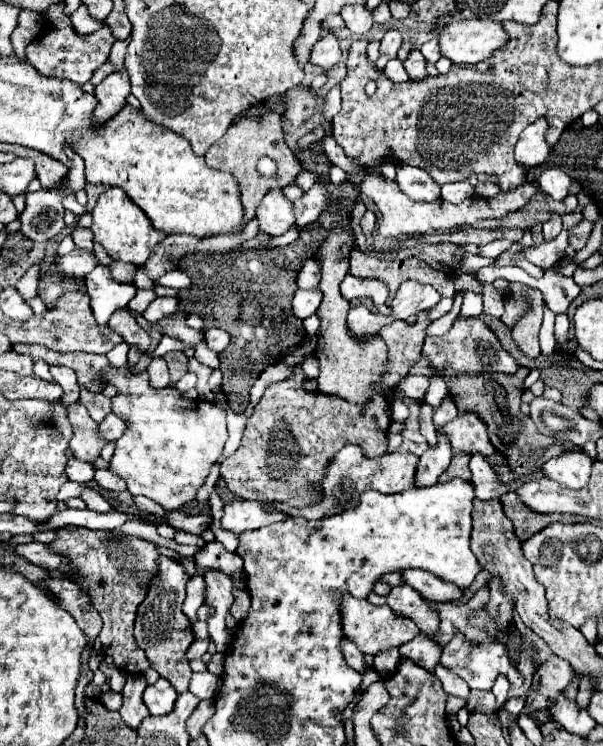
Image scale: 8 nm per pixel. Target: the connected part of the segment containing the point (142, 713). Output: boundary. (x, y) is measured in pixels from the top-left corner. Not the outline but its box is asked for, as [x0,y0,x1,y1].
[119,676,149,728]

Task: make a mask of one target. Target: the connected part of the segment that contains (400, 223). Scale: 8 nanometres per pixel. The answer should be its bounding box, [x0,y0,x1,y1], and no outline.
[359,172,539,240]

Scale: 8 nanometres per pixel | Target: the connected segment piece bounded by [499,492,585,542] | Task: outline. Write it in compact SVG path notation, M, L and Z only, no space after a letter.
M507 492L501 498L503 512L513 522L515 536L525 542L545 526L553 522L585 522L581 516L569 516L569 514L531 514L525 506L519 506L519 498L515 498L515 492Z

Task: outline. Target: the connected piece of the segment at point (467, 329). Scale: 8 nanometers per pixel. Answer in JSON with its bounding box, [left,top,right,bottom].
[423,318,519,378]

